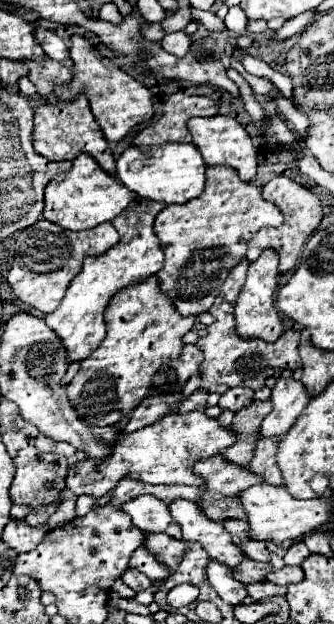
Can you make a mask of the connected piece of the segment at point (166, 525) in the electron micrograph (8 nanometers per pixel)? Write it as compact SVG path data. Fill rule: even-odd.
M139 495L135 499L122 505L123 511L131 515L135 527L141 531L151 533L167 533L171 537L181 539L181 529L177 523L173 523L173 517L169 515L167 503L161 499L155 499L153 495ZM151 527L151 529L149 529Z

